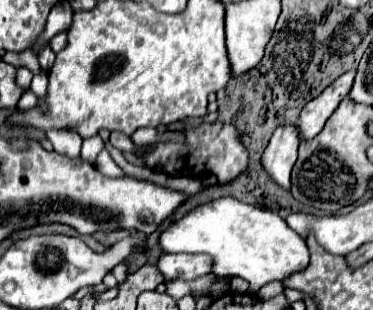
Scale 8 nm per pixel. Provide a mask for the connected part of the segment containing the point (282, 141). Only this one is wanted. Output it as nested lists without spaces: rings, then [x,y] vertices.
[[[295,125],[277,127],[269,145],[261,155],[261,165],[269,173],[269,177],[283,189],[289,189],[291,183],[291,169],[297,161],[297,147],[299,147],[299,131]]]

